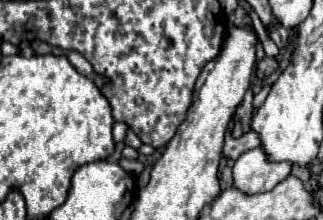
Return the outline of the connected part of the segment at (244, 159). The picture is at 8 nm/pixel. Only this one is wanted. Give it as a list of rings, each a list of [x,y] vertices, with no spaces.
[[[253,148],[241,154],[233,166],[235,186],[247,194],[267,192],[291,174],[291,162],[273,162],[263,148]]]

